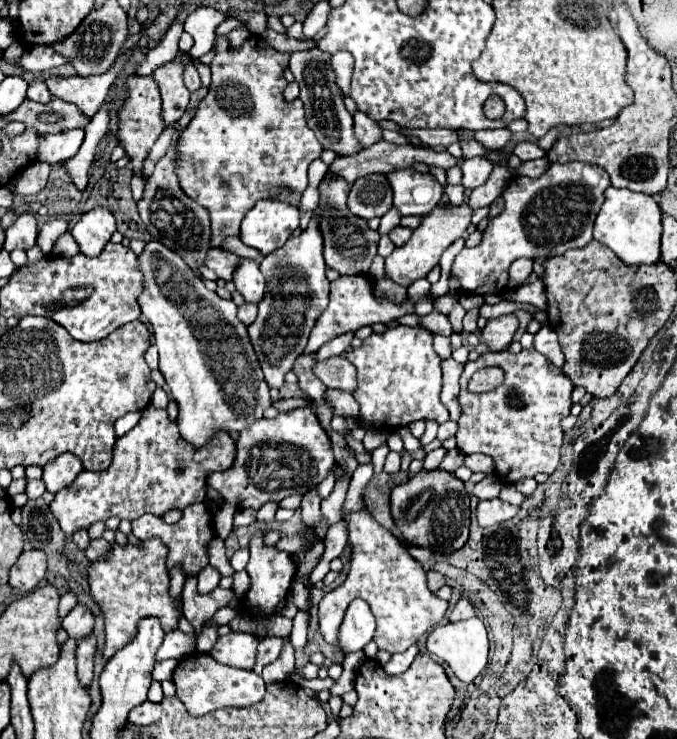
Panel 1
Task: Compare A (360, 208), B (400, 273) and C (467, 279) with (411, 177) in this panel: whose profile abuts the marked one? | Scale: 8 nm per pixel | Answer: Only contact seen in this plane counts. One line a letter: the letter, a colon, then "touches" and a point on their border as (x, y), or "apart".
A: touches (391, 189)
B: touches (432, 210)
C: apart

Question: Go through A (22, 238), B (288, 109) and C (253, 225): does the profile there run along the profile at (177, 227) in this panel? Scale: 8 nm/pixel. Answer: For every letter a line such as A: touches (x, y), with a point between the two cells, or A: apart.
A: apart
B: touches (178, 178)
C: apart

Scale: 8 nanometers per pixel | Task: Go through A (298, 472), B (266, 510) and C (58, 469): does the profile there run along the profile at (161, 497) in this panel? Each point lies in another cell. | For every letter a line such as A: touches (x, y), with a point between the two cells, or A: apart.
A: touches (224, 470)
B: apart
C: touches (70, 484)

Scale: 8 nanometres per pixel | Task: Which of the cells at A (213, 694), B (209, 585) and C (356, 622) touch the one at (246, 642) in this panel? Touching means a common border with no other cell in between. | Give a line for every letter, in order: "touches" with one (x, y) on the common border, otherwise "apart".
A: touches (227, 664)
B: apart
C: apart

